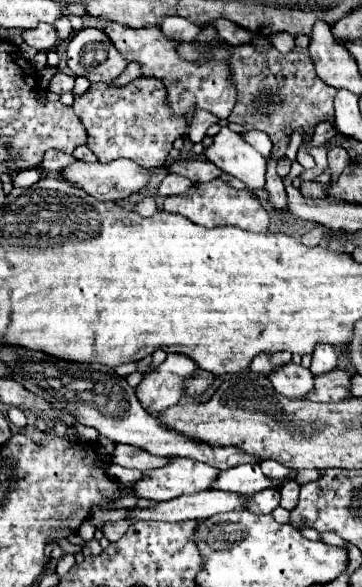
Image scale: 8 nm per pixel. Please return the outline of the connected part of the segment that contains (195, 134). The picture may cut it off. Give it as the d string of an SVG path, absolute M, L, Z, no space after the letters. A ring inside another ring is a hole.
M197 109L197 113L193 113L193 117L191 117L187 137L189 137L193 143L201 143L203 137L205 137L205 133L207 133L207 129L209 129L213 123L217 123L217 117L215 117L213 113L207 113L207 111L203 111L203 109Z

